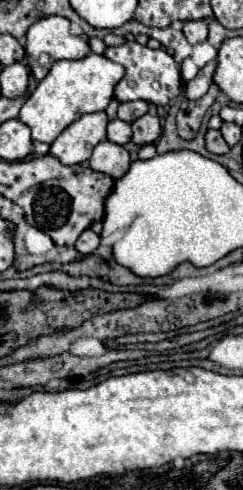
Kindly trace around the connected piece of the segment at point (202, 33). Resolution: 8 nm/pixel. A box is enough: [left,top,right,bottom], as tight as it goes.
[183,20,209,44]

